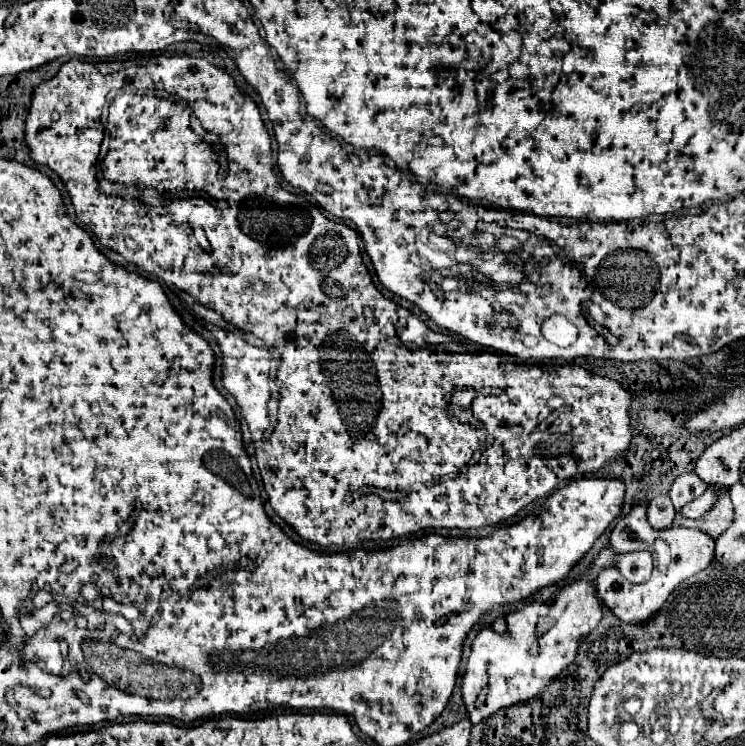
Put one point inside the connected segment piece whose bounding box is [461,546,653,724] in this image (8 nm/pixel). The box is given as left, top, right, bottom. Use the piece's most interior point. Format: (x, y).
(500, 672)

